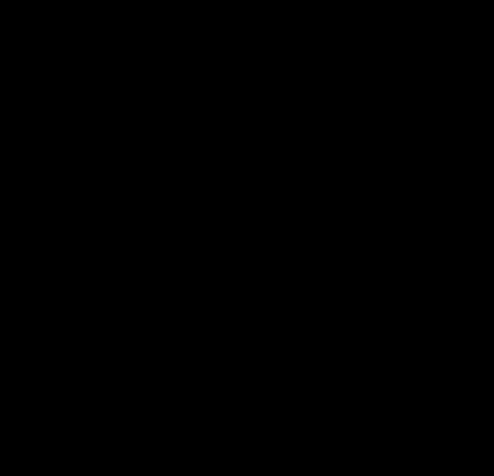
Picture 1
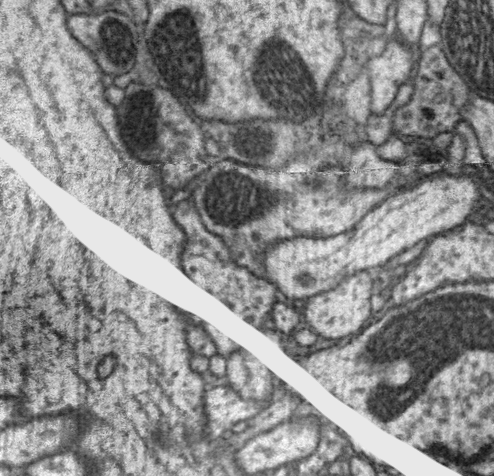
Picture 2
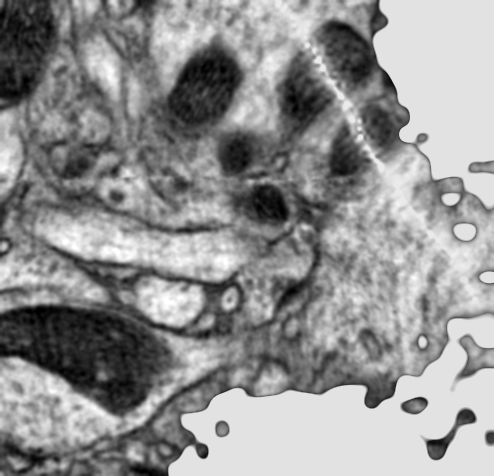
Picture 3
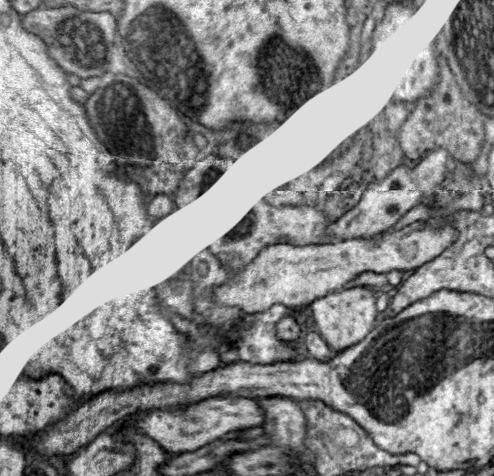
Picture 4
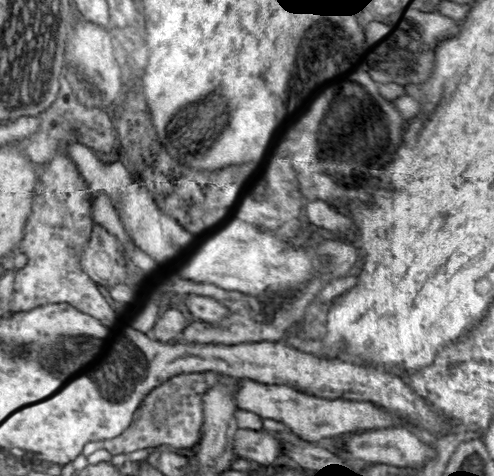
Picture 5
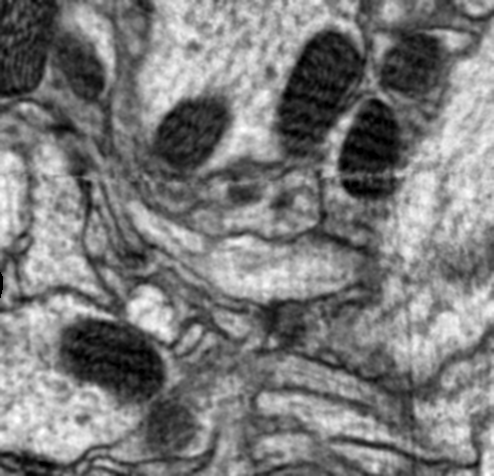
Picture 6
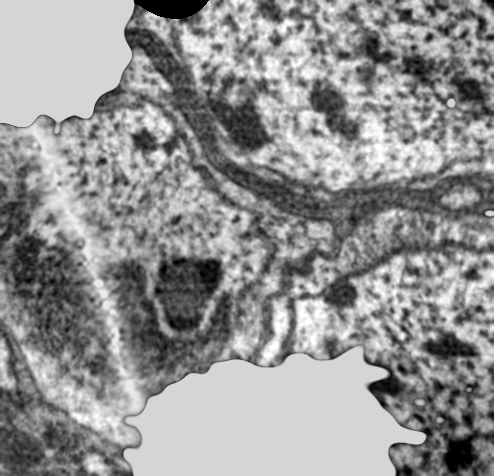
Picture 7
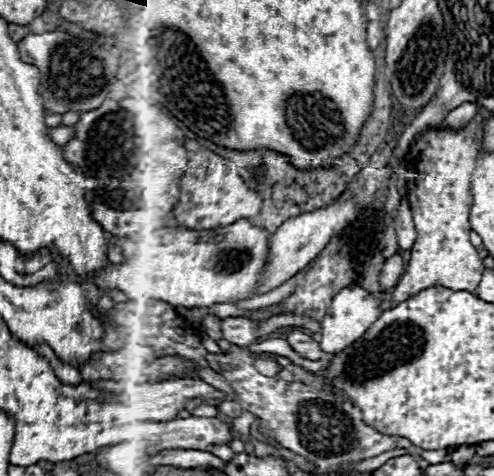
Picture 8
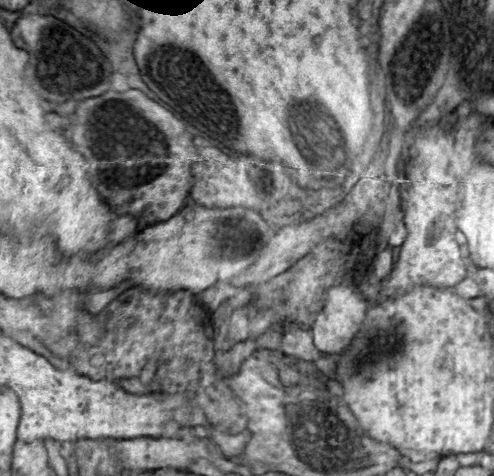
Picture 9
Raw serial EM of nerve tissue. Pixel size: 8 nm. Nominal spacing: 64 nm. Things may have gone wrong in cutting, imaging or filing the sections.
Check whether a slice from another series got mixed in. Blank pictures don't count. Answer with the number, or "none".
7

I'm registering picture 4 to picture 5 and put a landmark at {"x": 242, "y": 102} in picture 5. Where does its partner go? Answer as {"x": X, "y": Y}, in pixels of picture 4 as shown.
{"x": 251, "y": 65}

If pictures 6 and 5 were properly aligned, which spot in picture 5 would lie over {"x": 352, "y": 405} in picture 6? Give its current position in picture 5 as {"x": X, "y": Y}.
{"x": 346, "y": 395}

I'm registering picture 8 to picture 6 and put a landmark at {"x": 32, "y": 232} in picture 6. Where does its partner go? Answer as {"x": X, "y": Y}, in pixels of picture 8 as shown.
{"x": 469, "y": 231}

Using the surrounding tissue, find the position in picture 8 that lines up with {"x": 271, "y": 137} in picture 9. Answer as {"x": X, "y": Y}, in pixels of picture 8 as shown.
{"x": 267, "y": 131}

